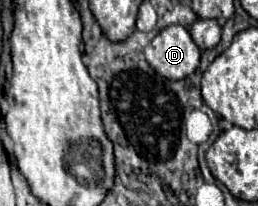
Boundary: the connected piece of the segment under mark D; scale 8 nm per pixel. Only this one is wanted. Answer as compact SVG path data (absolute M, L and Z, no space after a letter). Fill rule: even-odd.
M182 25L162 29L146 47L148 65L164 79L178 81L192 75L200 65L200 49Z

